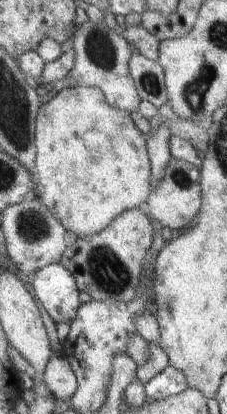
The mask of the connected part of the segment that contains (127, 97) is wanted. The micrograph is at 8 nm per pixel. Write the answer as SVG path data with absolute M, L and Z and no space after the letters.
M88 19L80 25L72 40L74 49L74 66L65 78L72 87L96 87L101 90L106 102L114 108L131 114L137 111L141 100L137 95L130 76L128 63L132 58L130 43L125 40L121 30L111 30L103 20L98 24Z

